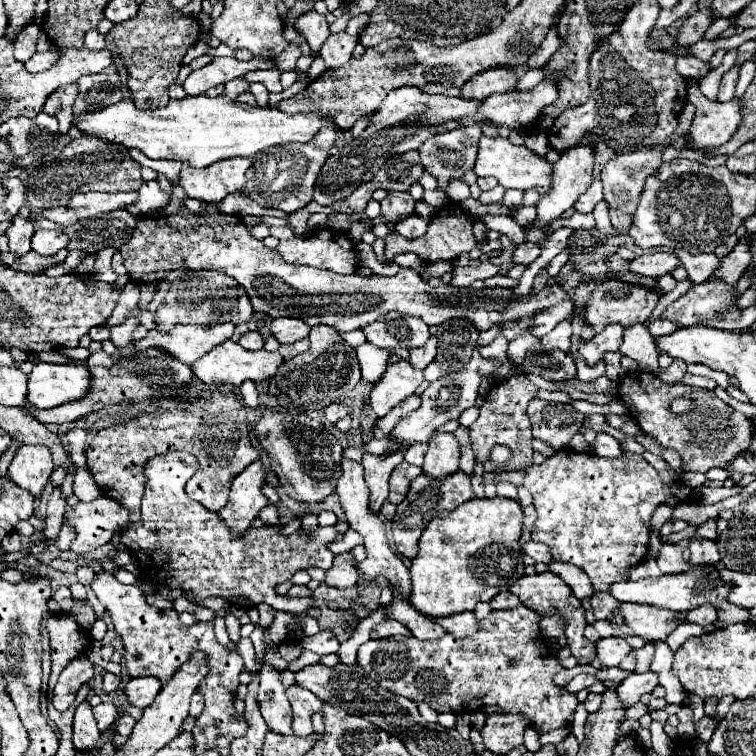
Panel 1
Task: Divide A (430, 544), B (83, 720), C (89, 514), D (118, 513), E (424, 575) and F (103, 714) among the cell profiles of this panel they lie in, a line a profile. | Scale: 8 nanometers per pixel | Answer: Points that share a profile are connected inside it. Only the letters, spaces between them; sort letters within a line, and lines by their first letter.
A E
B
C D
F

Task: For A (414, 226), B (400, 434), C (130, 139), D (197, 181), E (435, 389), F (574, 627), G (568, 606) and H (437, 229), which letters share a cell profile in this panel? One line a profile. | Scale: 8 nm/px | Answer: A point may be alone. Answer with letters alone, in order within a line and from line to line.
A
B E
C
D
F G
H

